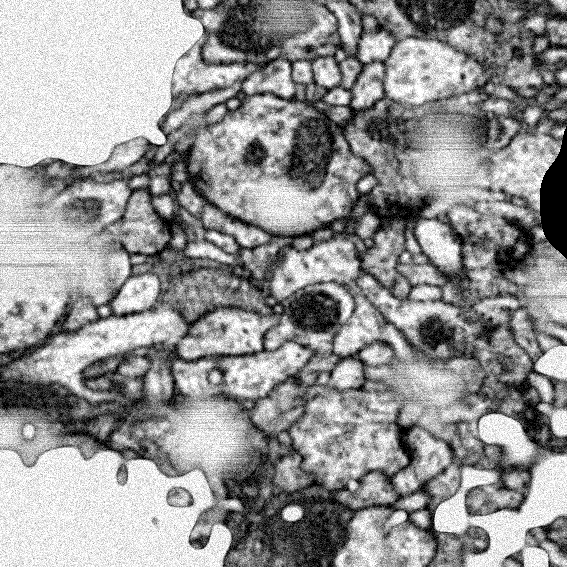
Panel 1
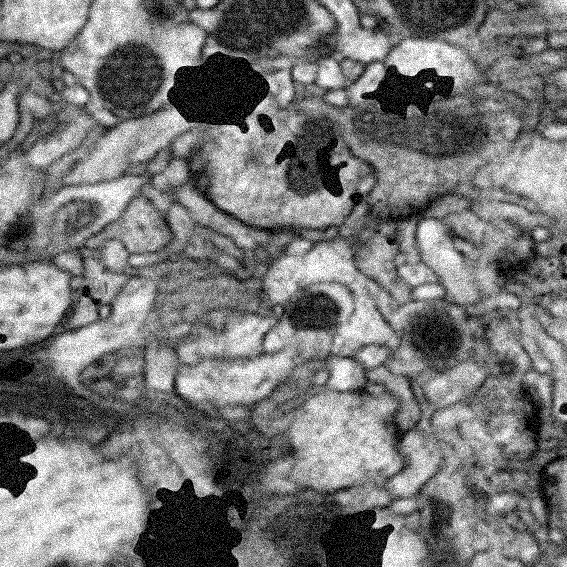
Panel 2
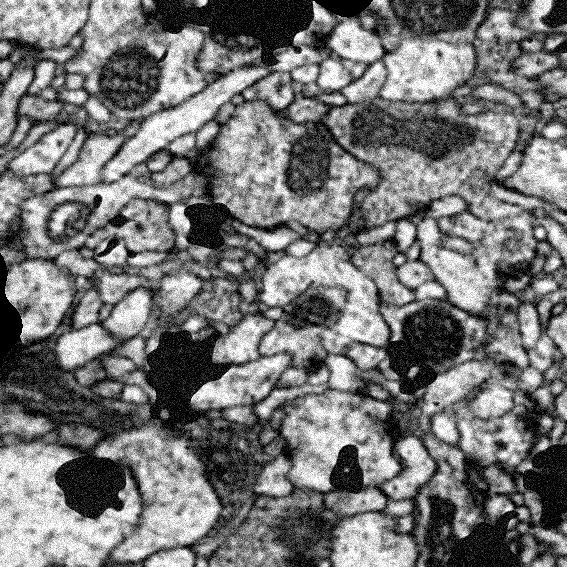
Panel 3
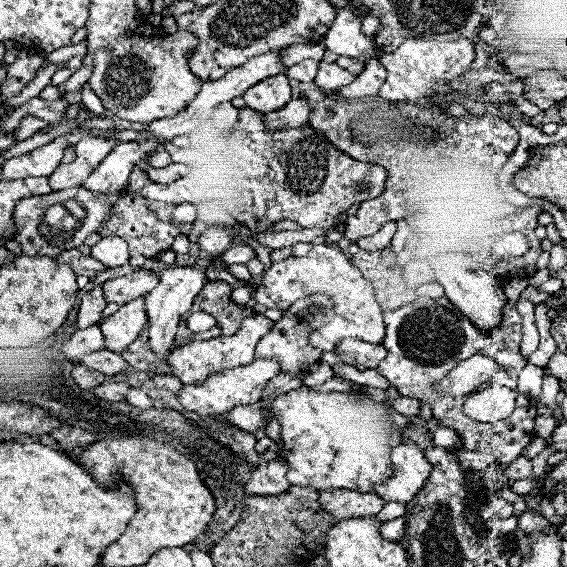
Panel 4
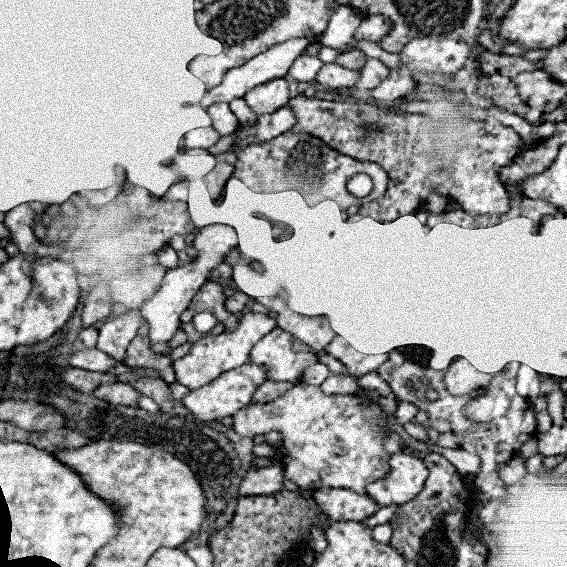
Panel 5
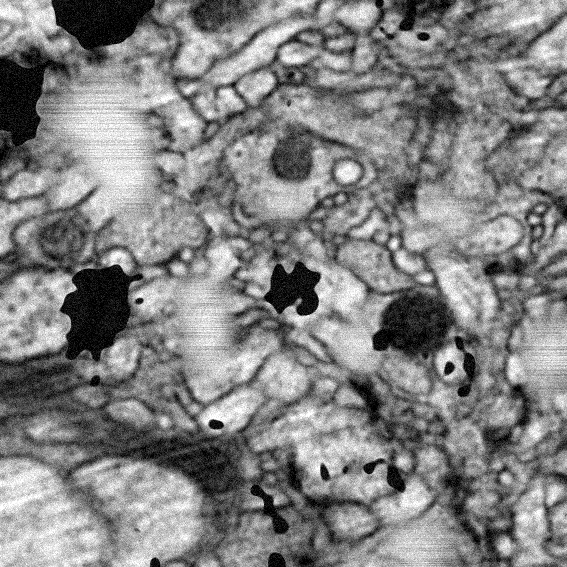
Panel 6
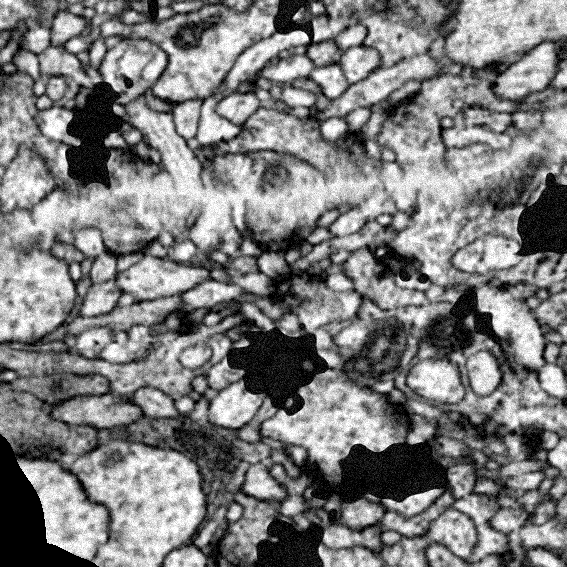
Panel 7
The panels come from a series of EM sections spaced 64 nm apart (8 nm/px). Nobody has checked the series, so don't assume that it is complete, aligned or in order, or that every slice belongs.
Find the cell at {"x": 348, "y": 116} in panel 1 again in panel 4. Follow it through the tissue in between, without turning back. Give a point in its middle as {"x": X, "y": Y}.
{"x": 298, "y": 113}

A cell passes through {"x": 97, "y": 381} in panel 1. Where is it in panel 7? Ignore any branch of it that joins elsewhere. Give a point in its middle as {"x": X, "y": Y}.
{"x": 152, "y": 403}

